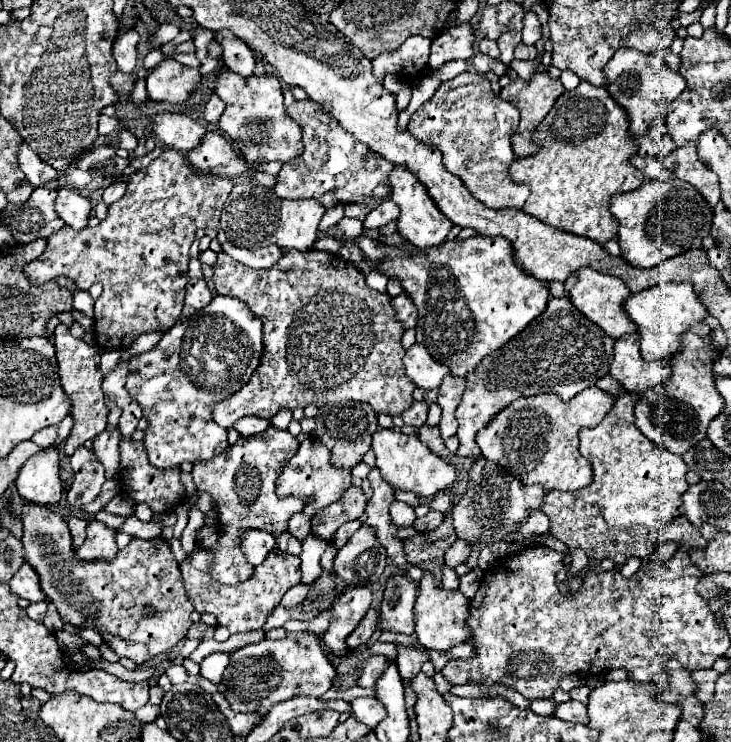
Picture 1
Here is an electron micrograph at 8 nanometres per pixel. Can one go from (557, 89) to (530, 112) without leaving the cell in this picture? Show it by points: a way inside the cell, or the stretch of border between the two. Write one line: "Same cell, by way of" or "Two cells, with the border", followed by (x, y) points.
Same cell, by way of (543, 104)

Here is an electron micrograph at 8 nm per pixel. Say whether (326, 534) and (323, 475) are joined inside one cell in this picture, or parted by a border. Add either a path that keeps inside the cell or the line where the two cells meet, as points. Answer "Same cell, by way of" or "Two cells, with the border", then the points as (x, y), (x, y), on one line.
Two cells, with the border (312, 517), (317, 513), (317, 510), (337, 502), (352, 486)

